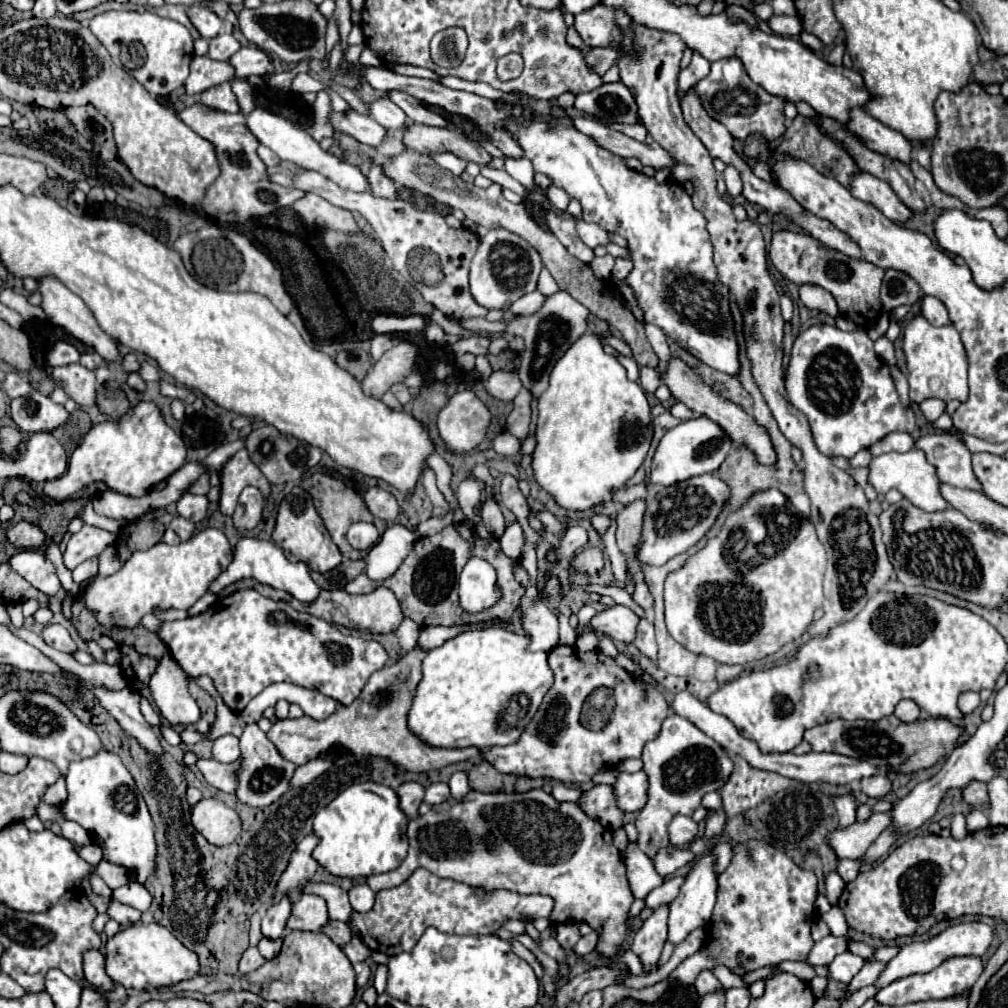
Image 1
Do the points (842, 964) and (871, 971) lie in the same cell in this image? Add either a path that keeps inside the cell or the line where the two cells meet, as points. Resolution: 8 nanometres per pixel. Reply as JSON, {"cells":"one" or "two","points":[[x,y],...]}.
{"cells":"two","points":[[847,984],[849,984],[853,980],[853,977],[857,976],[857,973],[859,973],[859,971],[863,968],[863,965],[865,965],[866,962]]}

